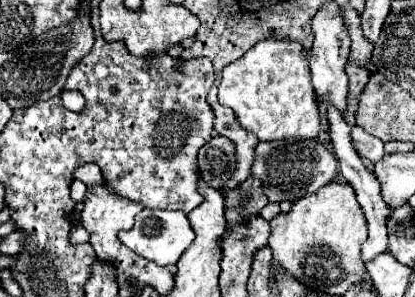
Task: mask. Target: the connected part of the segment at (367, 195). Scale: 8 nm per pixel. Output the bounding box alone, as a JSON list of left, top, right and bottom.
[327,103,391,261]

